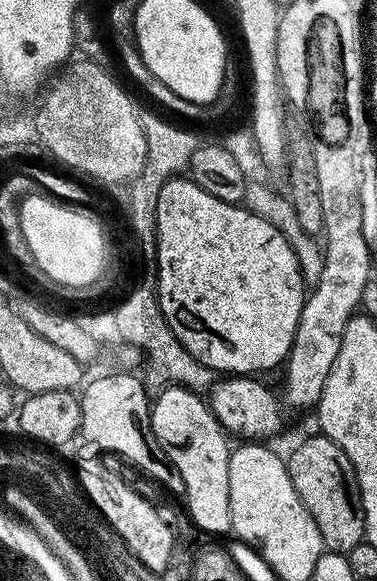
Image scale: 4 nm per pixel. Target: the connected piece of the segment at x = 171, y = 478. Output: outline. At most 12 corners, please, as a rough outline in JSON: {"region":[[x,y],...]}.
{"region":[[133,372],[80,391],[80,437],[178,496],[184,480],[152,432]]}

